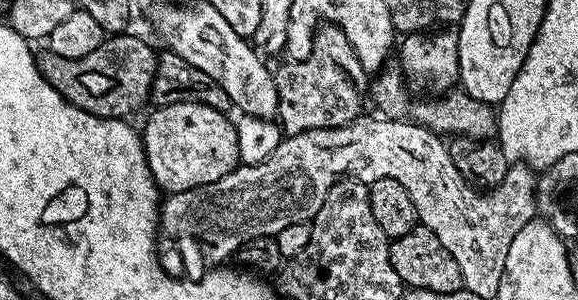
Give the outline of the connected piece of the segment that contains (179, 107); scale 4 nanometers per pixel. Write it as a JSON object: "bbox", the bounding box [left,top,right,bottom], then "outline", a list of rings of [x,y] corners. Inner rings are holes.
{"bbox":[142,102,240,193],"outline":[[[178,102],[157,107],[156,112],[148,116],[142,127],[142,139],[146,162],[150,166],[152,181],[165,193],[185,192],[191,188],[201,188],[210,182],[218,182],[218,178],[226,178],[240,164],[238,154],[238,134],[236,125],[223,112],[214,110],[214,106],[206,106],[198,102]]]}

